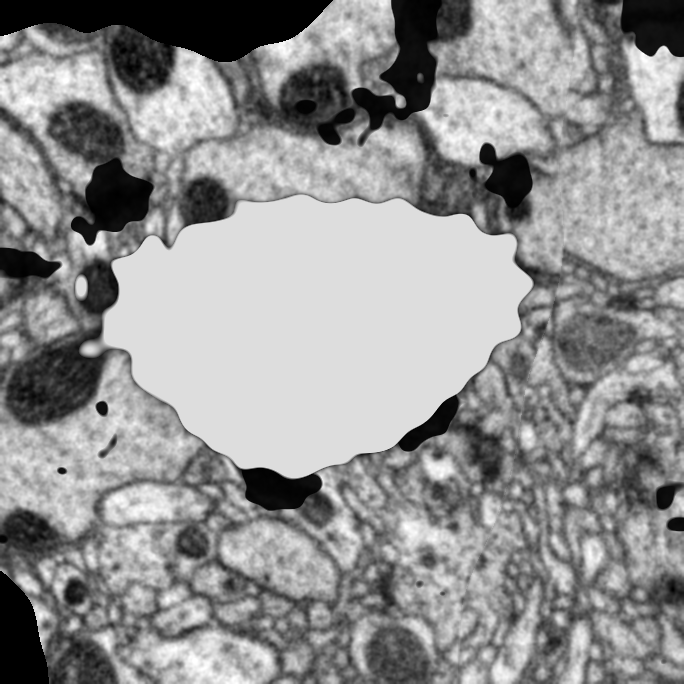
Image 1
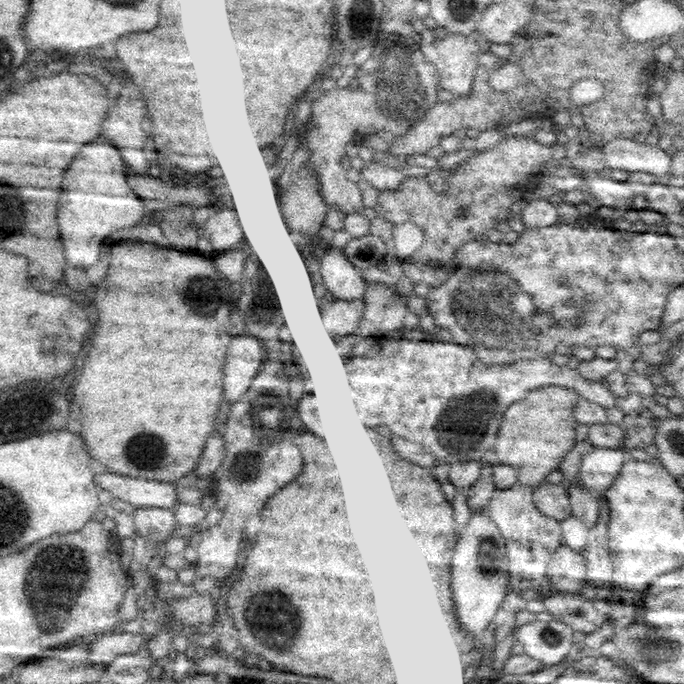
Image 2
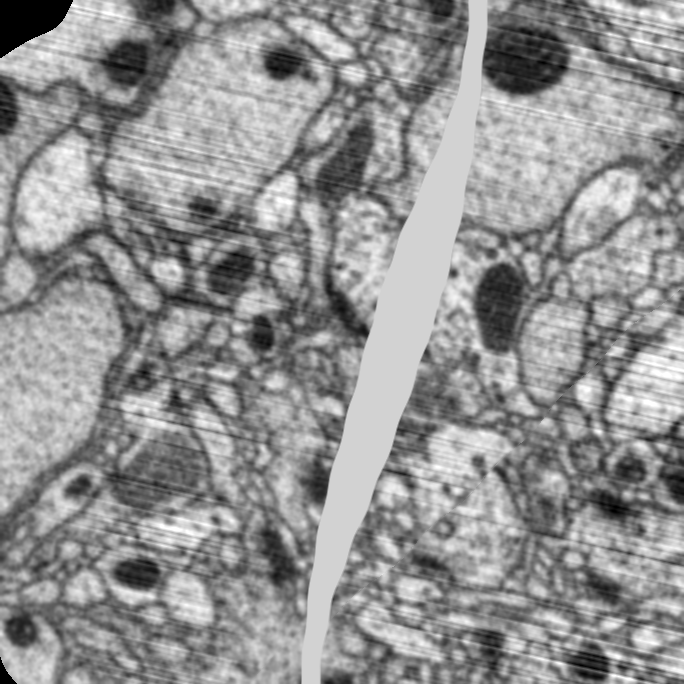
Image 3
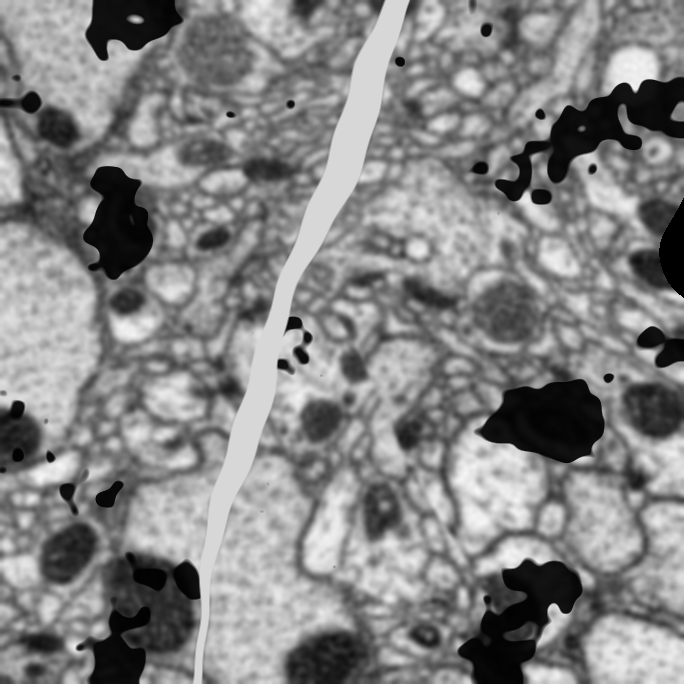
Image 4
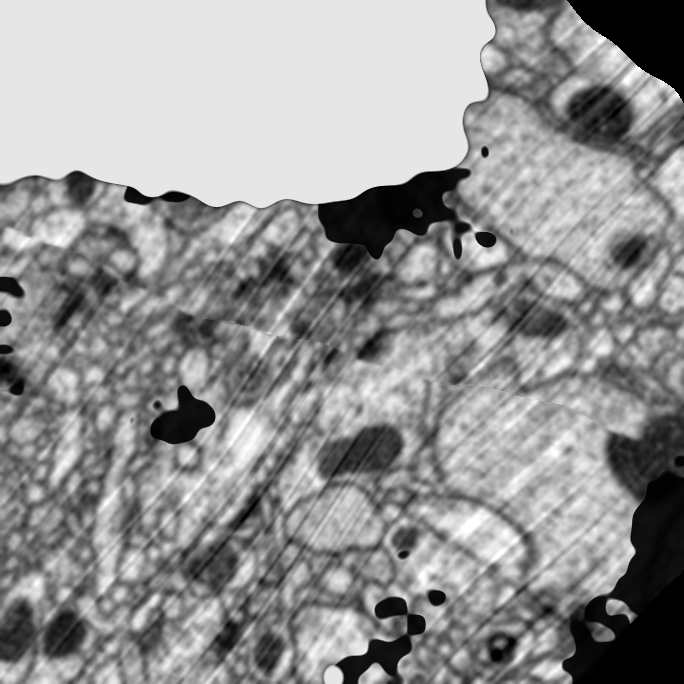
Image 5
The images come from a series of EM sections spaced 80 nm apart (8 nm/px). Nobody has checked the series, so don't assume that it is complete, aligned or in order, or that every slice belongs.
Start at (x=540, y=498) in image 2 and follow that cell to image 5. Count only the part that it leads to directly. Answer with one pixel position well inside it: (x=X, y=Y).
(x=376, y=564)

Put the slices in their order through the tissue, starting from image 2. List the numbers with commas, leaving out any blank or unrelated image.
2, 3, 5, 1, 4

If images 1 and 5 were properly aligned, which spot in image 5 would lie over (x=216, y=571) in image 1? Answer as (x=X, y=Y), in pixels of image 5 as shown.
(x=376, y=560)

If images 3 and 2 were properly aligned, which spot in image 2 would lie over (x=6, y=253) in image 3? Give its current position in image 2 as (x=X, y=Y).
(x=99, y=119)

